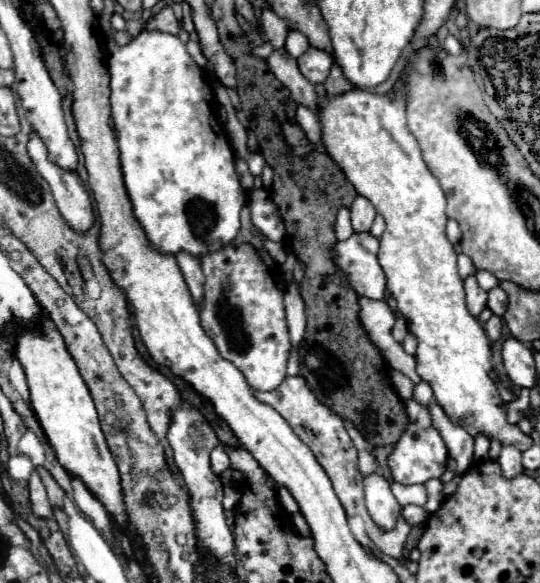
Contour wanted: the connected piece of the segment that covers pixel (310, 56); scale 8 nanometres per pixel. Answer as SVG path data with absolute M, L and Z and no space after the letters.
M310 47L302 57L298 57L298 69L310 83L324 83L332 67L332 55L322 49Z

